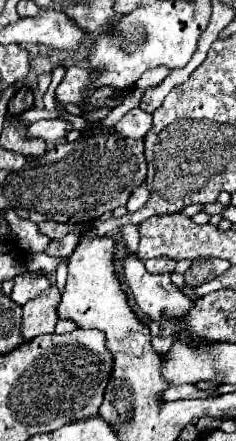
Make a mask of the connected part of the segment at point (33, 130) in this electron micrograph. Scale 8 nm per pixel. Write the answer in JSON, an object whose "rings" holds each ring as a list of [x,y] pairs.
{"rings":[[[37,120],[25,128],[27,138],[39,138],[45,142],[53,142],[57,138],[63,138],[73,126],[67,120]]]}

